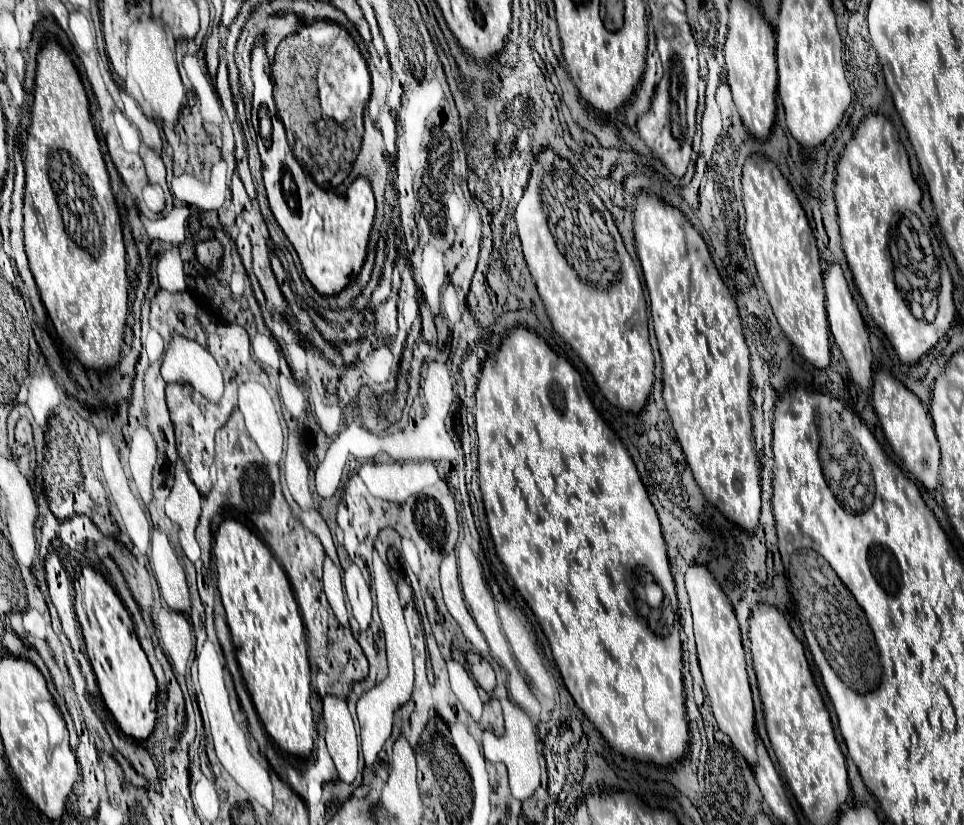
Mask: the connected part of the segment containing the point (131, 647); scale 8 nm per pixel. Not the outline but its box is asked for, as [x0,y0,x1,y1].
[74,565,158,739]

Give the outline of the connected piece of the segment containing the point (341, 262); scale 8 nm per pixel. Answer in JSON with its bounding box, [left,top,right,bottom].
[252,37,376,295]

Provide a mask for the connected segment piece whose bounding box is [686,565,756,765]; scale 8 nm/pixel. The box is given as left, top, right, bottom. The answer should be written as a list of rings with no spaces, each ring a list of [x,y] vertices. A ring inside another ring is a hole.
[[[692,565],[686,571],[686,591],[690,597],[694,617],[694,637],[698,647],[698,661],[710,697],[712,713],[722,733],[726,733],[732,745],[746,757],[750,765],[756,763],[756,731],[754,731],[754,707],[752,691],[746,675],[744,649],[740,641],[740,625],[734,609],[722,591],[716,577],[704,565]]]

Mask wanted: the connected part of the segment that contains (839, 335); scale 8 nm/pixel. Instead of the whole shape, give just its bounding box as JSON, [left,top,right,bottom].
[824,263,872,389]

